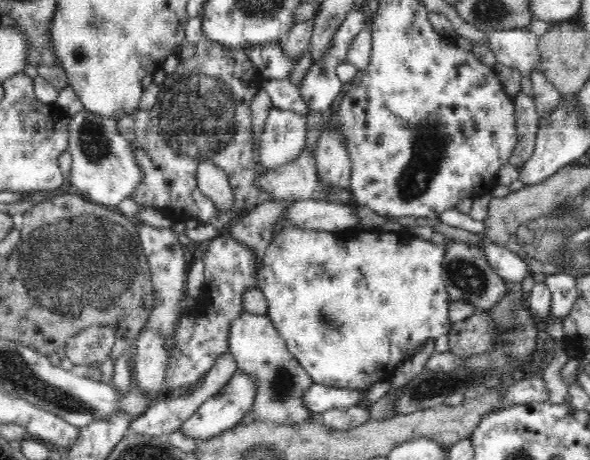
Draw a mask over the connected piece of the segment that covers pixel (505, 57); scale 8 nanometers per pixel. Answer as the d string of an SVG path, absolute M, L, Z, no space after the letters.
M529 28L522 30L488 30L486 46L492 49L497 62L530 75L540 68L538 36Z

